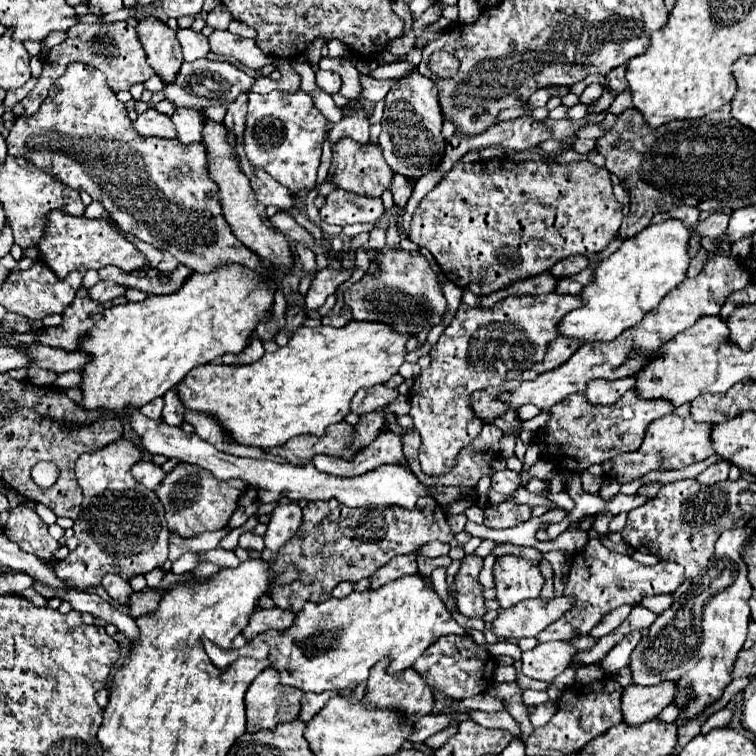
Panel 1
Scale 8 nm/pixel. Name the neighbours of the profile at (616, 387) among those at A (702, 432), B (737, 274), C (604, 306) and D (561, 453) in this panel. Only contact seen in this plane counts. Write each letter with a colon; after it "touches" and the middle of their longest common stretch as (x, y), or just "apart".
A: apart
B: touches (608, 380)
C: apart
D: touches (606, 404)

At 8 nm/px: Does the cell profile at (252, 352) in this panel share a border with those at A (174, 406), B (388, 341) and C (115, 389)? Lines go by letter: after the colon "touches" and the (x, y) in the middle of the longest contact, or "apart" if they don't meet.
A: apart
B: touches (239, 364)
C: touches (236, 352)

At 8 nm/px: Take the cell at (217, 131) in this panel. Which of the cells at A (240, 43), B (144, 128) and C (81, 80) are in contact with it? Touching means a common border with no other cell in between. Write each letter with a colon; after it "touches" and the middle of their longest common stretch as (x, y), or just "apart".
A: apart
B: apart
C: touches (222, 210)

